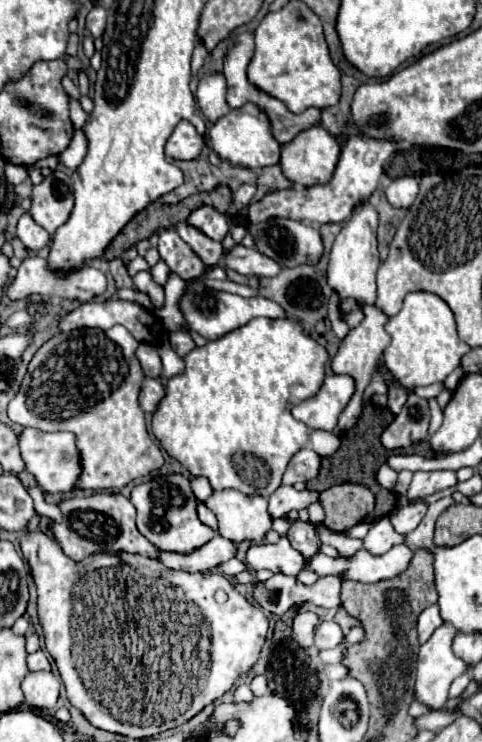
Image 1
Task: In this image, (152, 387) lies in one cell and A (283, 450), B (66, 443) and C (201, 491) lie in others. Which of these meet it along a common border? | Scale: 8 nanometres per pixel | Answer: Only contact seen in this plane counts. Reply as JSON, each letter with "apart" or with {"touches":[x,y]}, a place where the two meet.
{"A":{"touches":[162,398]},"B":"apart","C":"apart"}

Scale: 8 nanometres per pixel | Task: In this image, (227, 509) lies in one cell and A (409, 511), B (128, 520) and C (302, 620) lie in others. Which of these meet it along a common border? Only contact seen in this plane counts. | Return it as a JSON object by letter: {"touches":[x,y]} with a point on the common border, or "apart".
{"A":"apart","B":"apart","C":"apart"}

